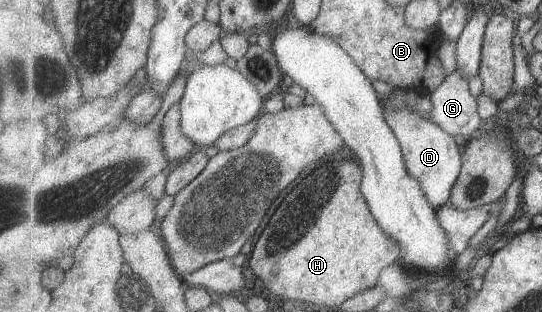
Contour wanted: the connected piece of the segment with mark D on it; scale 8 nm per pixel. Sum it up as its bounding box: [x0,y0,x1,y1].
[385,109,463,211]

